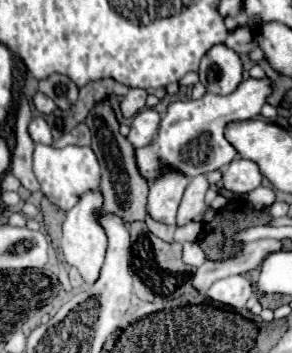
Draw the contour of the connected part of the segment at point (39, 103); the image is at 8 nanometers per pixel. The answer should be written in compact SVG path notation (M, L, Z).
M37 92L37 94L35 94L33 104L35 104L35 108L37 108L41 114L51 114L51 112L57 108L57 106L55 106L55 102L53 102L49 96L41 94L41 92Z

